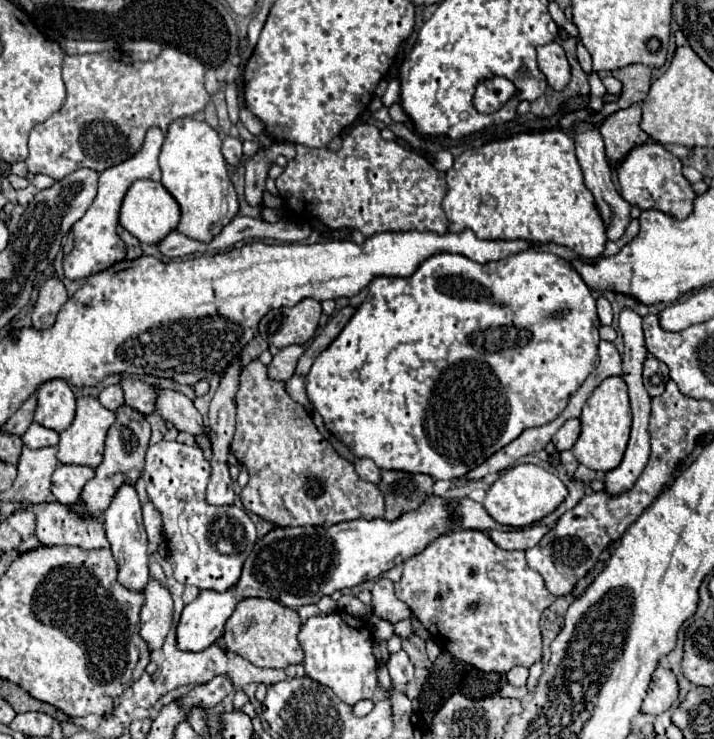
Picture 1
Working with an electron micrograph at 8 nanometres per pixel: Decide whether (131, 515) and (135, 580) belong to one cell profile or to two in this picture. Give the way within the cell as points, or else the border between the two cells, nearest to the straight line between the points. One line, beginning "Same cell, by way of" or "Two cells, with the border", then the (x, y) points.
Same cell, by way of (138, 579)

